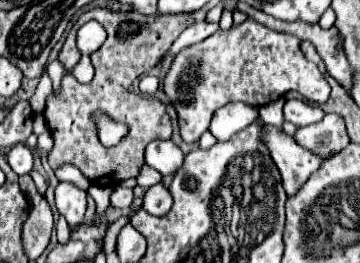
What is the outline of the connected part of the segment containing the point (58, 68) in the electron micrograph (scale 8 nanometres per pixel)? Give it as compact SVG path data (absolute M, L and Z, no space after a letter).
M54 57L50 63L48 63L48 67L46 67L46 73L50 75L50 79L52 79L52 85L54 85L54 90L58 90L58 87L61 85L62 79L66 77L66 75L70 75L72 73L72 69L68 69L58 57Z

